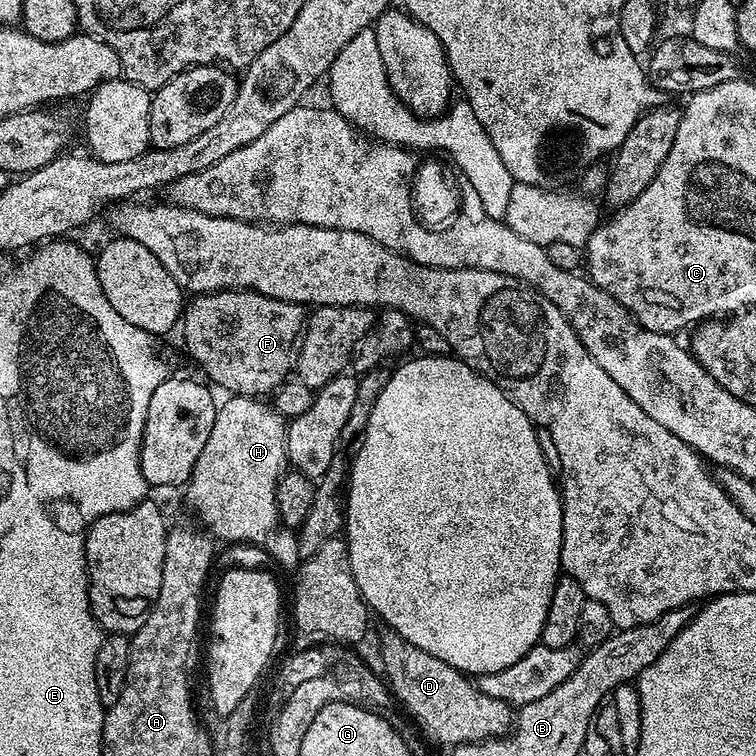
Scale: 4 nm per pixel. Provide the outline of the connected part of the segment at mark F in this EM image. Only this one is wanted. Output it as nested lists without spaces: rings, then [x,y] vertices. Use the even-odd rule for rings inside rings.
[[[209,290],[197,295],[193,300],[196,301],[192,305],[190,303],[187,305],[182,316],[184,344],[188,347],[189,354],[208,371],[207,379],[213,385],[221,384],[226,390],[225,393],[228,394],[239,393],[241,396],[264,398],[267,397],[267,392],[268,395],[275,393],[276,389],[289,379],[294,368],[294,349],[297,347],[306,323],[305,305],[270,298],[260,292],[247,290]],[[212,312],[236,312],[236,337],[232,340],[232,349],[222,353],[221,356],[212,349]]]

